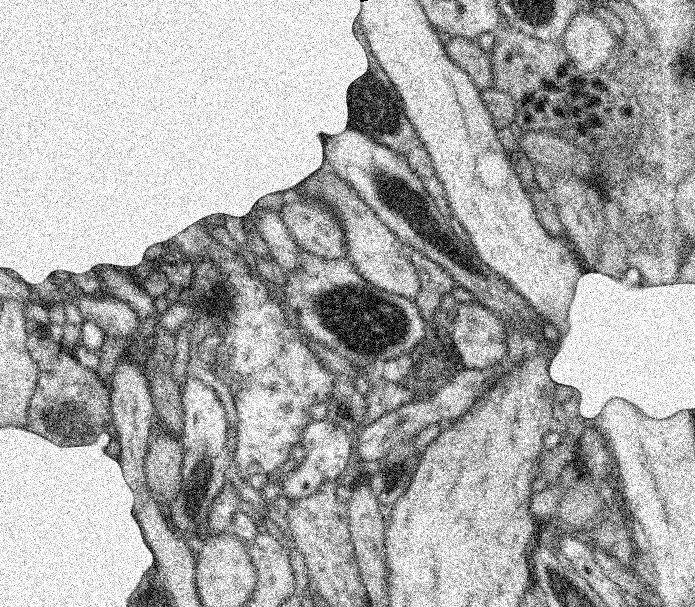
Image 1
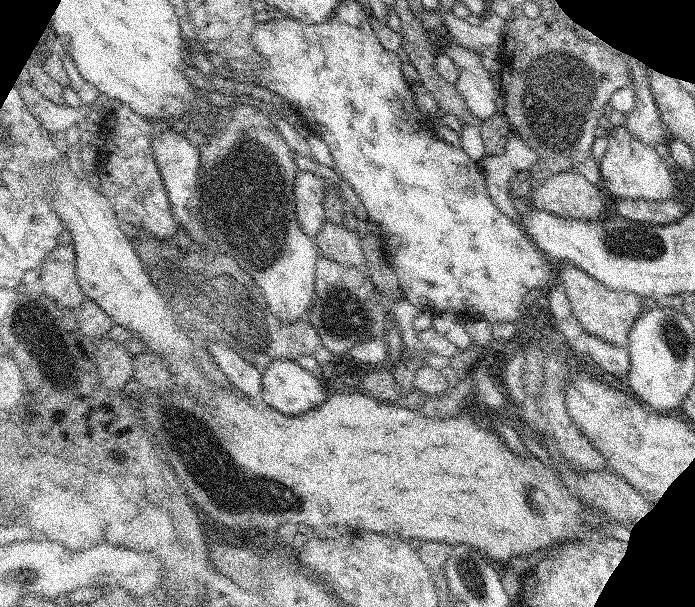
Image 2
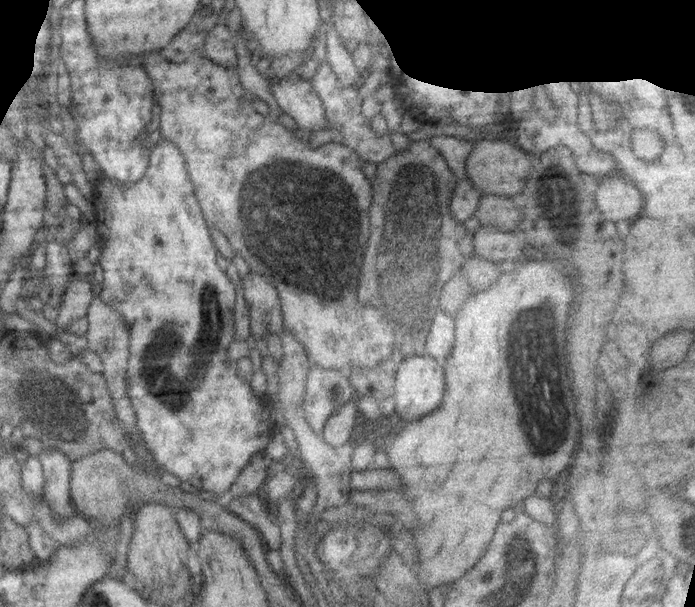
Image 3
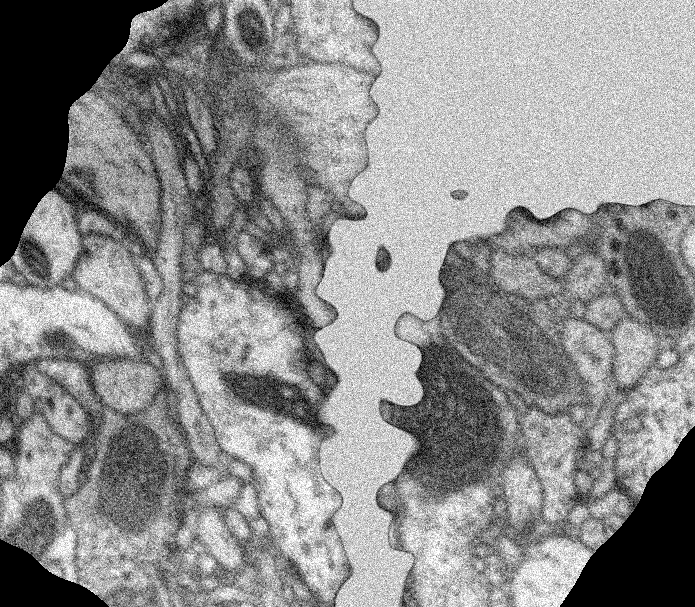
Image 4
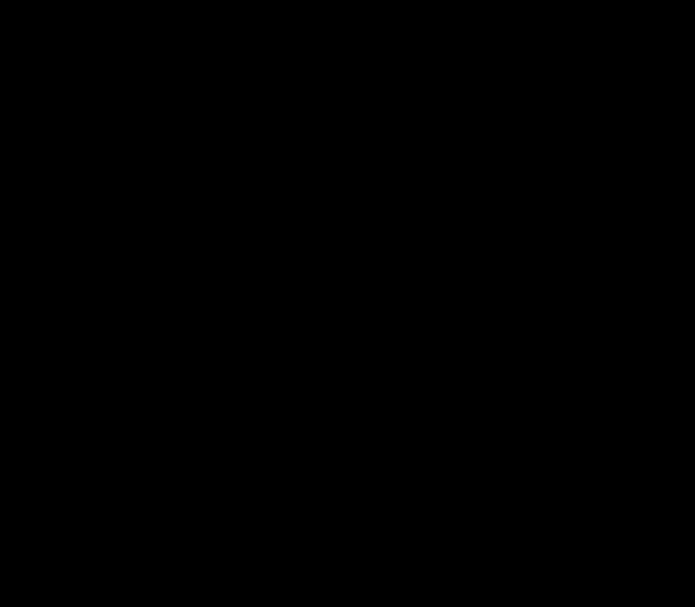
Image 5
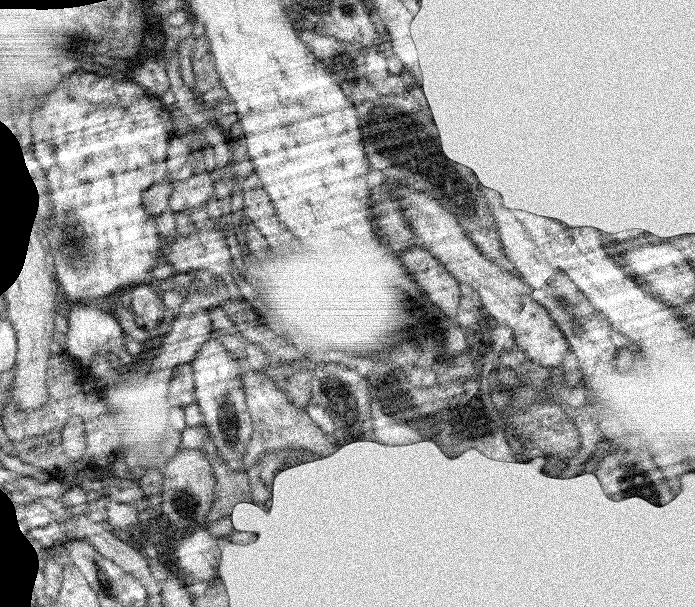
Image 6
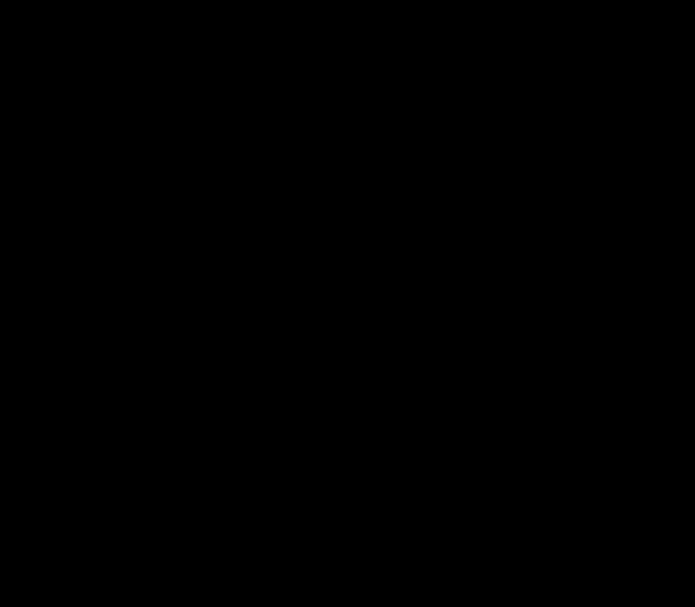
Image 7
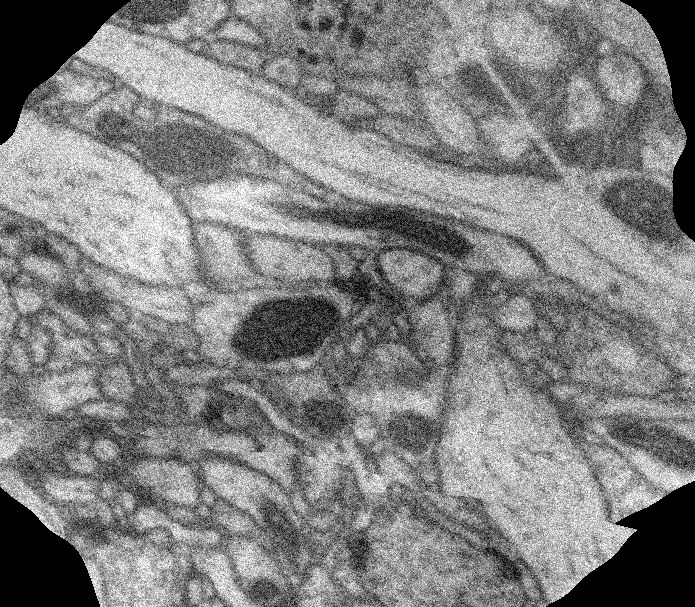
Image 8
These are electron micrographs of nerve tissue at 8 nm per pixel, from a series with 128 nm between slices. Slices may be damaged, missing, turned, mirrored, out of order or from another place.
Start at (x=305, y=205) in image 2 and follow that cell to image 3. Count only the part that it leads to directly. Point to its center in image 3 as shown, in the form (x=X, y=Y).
(x=266, y=315)

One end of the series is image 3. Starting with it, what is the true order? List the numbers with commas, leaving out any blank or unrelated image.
3, 4, 2, 1, 8, 6

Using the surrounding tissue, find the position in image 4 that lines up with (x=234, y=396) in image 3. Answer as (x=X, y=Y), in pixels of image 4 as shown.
(x=281, y=349)

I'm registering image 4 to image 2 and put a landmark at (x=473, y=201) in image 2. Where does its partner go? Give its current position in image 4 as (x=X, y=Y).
(x=222, y=394)

